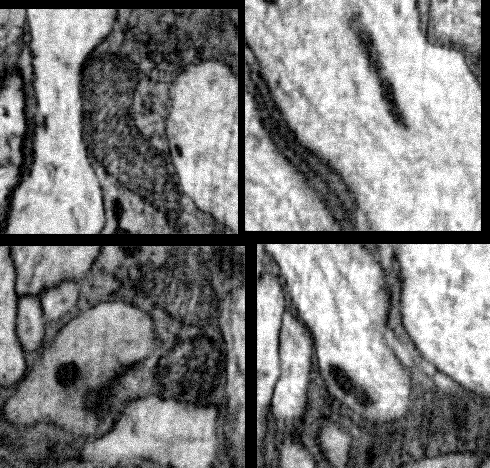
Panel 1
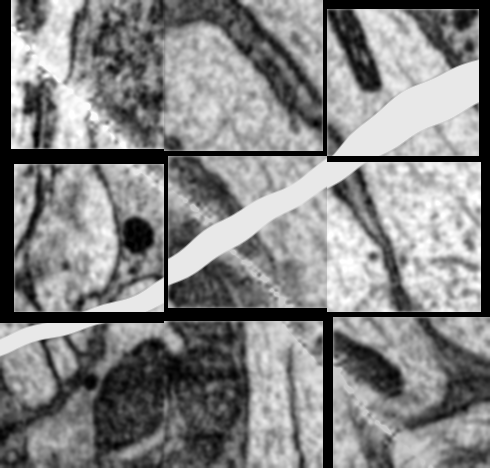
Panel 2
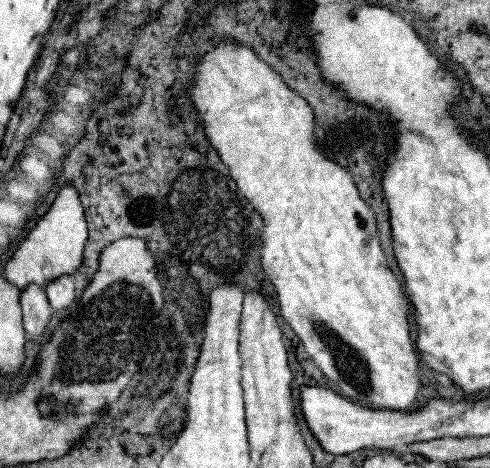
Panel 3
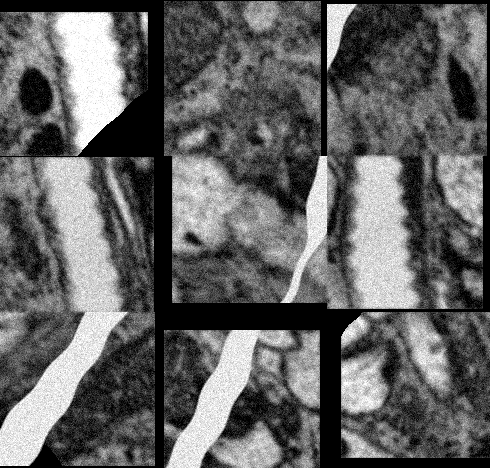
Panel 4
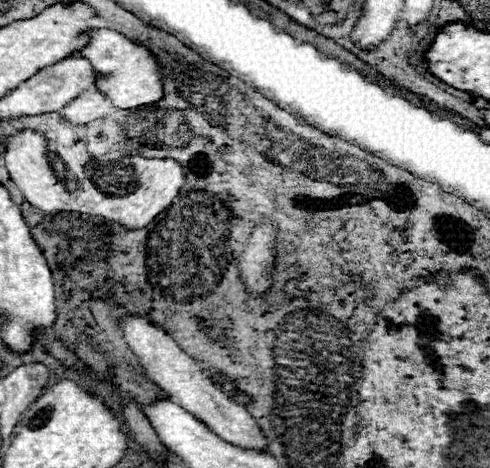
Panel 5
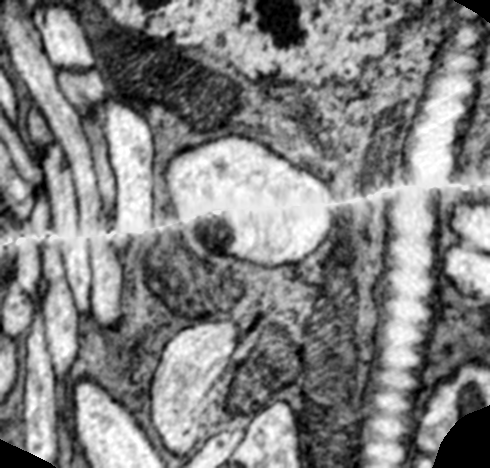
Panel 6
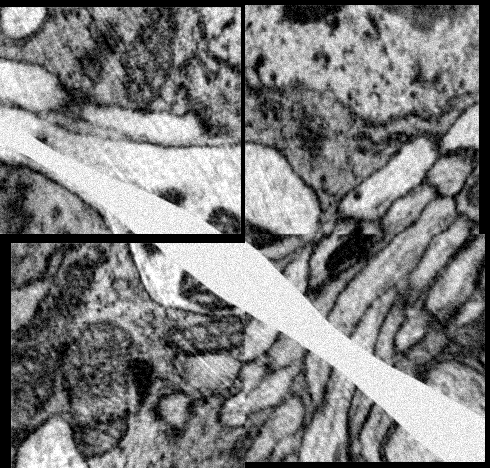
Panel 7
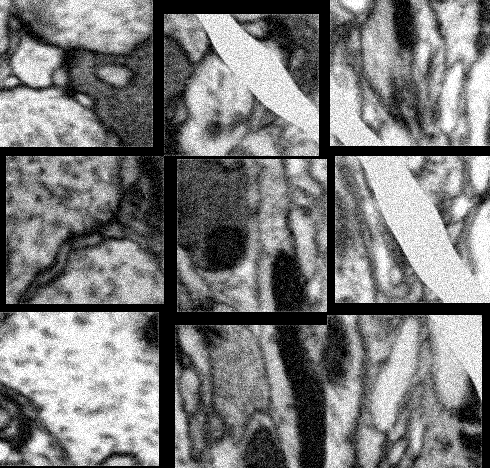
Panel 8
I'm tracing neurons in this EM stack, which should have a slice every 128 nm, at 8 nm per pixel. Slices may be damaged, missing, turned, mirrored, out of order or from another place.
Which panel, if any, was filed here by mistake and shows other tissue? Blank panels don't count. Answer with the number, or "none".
8

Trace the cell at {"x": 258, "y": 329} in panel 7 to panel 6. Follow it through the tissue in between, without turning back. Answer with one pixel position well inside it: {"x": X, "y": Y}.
{"x": 128, "y": 135}

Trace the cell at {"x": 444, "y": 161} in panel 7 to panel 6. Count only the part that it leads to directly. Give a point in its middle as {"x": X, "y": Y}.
{"x": 83, "y": 89}

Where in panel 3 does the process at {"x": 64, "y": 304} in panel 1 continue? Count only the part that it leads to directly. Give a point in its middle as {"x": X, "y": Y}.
{"x": 61, "y": 296}

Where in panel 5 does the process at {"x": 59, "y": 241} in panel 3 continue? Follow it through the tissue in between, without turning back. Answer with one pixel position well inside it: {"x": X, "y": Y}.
{"x": 125, "y": 74}

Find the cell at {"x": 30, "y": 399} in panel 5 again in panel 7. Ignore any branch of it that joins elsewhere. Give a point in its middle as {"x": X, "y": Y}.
{"x": 390, "y": 268}

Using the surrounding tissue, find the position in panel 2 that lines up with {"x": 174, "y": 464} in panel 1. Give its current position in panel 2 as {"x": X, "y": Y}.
{"x": 206, "y": 465}

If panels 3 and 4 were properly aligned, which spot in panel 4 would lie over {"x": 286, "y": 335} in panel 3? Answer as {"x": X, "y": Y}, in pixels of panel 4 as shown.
{"x": 411, "y": 442}

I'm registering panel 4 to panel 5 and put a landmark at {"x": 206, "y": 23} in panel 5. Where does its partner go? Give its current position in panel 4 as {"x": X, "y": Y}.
{"x": 375, "y": 214}

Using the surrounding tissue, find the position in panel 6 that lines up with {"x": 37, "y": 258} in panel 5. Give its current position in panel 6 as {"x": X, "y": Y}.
{"x": 103, "y": 396}

